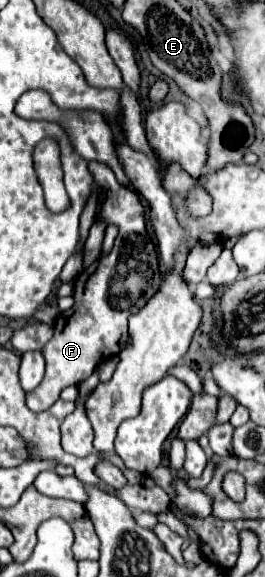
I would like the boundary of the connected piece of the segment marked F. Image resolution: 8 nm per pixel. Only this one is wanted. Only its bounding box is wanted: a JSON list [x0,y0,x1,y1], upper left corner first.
[26,163,160,413]

